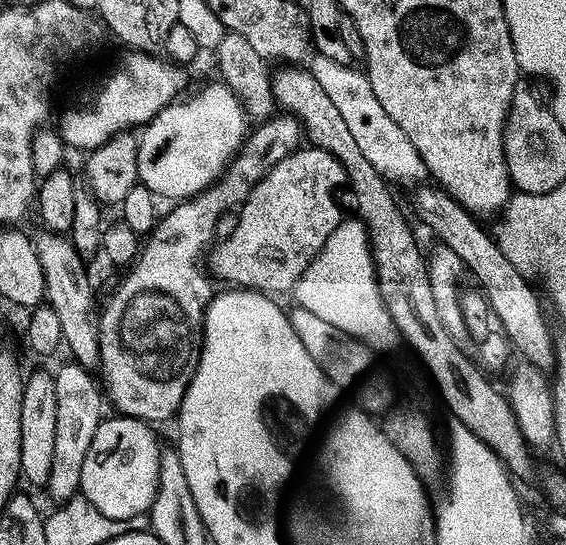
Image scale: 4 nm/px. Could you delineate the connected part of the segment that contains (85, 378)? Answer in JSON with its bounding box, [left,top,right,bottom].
[45,361,105,504]

